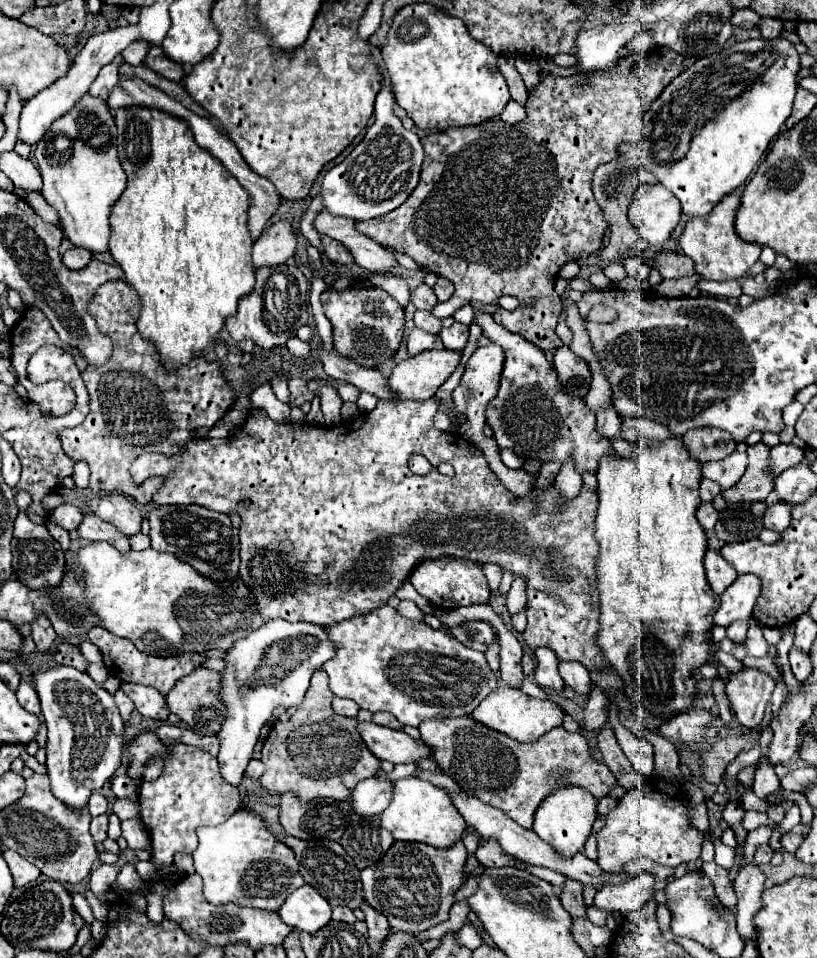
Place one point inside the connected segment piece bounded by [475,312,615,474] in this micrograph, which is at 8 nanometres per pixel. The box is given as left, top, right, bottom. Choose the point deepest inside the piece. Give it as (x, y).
(531, 415)

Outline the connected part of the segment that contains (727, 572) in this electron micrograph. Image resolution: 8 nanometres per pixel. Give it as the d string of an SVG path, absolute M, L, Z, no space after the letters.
M707 550L705 570L707 570L707 582L715 594L723 594L727 586L737 578L737 570L729 566L729 562L725 562L725 558L717 550Z

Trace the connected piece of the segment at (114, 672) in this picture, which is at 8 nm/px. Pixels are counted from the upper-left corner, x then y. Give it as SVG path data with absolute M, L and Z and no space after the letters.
M95 626L87 632L87 638L99 646L101 654L103 654L103 662L105 668L109 670L111 676L119 678L121 682L133 682L133 684L143 684L143 686L153 686L155 690L159 690L161 694L167 694L175 682L183 676L187 676L193 668L197 668L203 662L203 656L187 652L187 654L177 654L177 656L167 656L167 658L159 658L159 656L151 656L151 654L143 654L139 652L133 642L125 640L125 638L117 638L111 632L107 632L101 626Z

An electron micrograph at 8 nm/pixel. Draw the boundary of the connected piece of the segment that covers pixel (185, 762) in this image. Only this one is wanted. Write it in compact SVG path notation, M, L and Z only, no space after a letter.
M175 744L171 748L171 758L165 762L161 776L155 782L141 784L139 794L141 820L153 842L151 862L159 870L167 868L177 852L193 852L197 848L195 828L217 826L241 806L237 788L225 784L219 774L217 758L187 744Z

